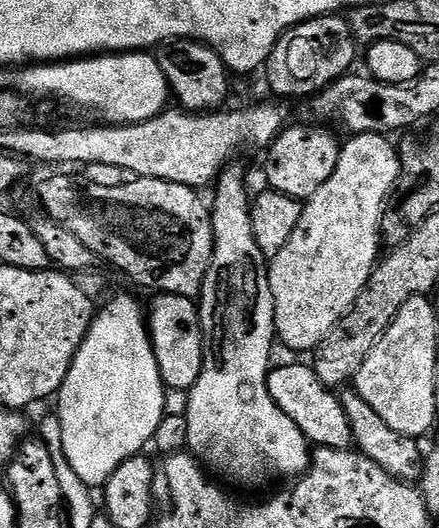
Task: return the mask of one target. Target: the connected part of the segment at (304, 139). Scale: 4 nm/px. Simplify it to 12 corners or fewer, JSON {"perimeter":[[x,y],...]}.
{"perimeter":[[287,125],[265,155],[265,185],[308,200],[342,146],[322,126]]}

